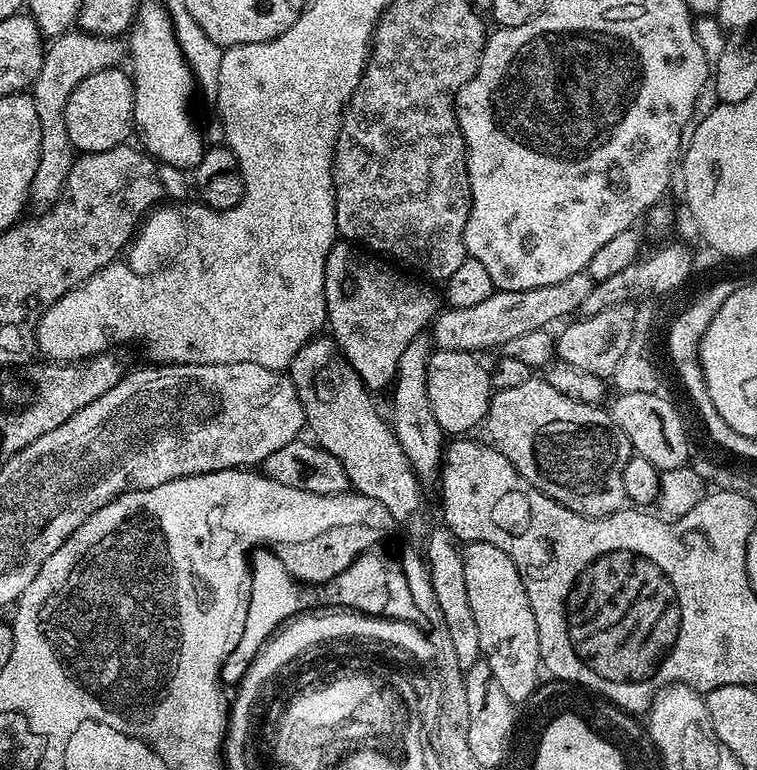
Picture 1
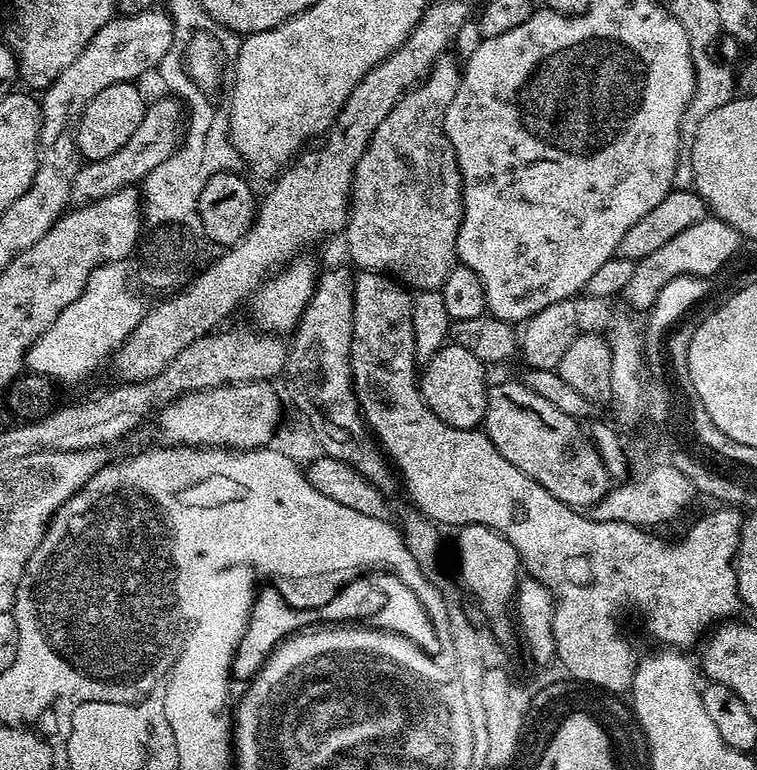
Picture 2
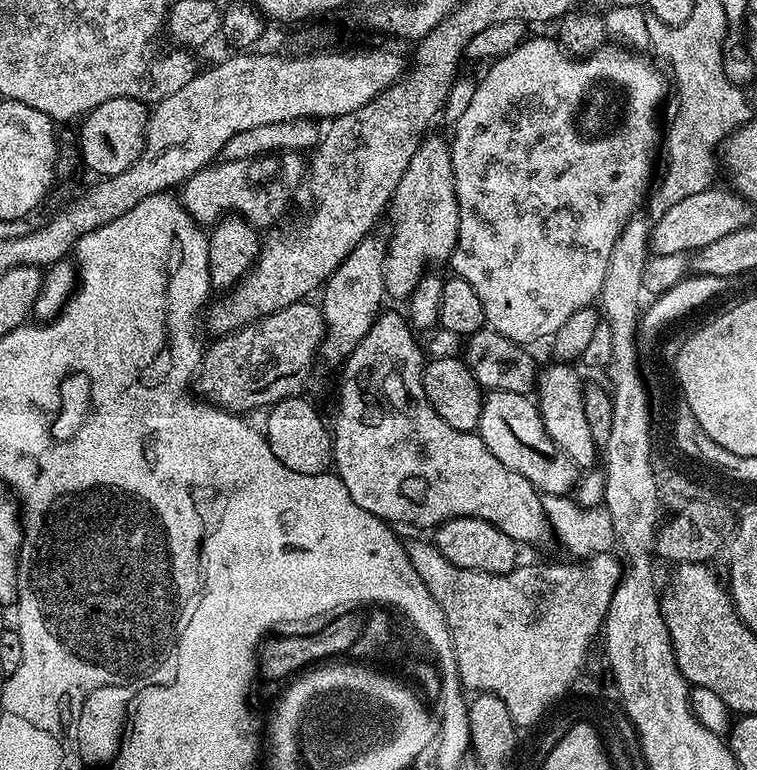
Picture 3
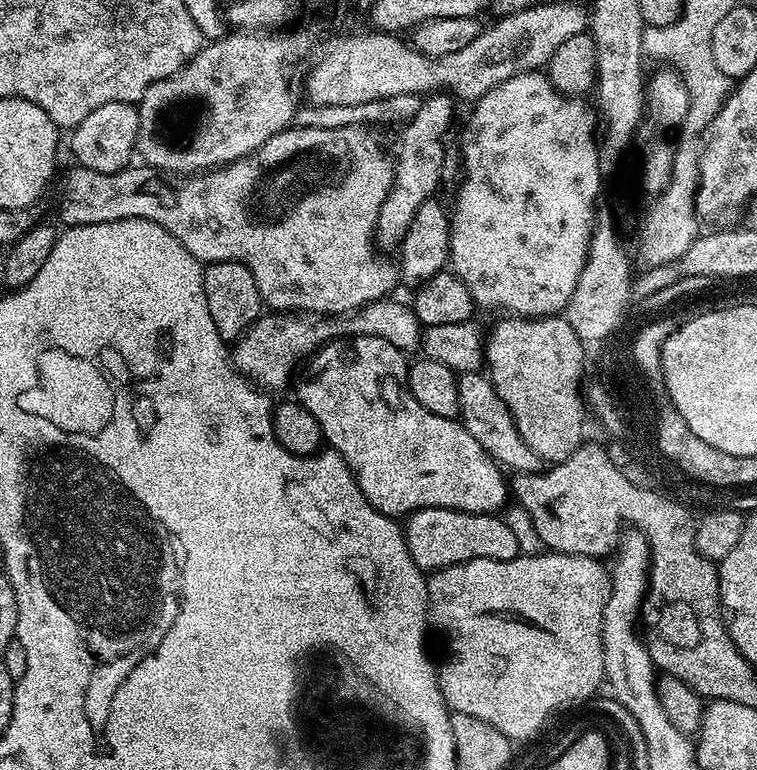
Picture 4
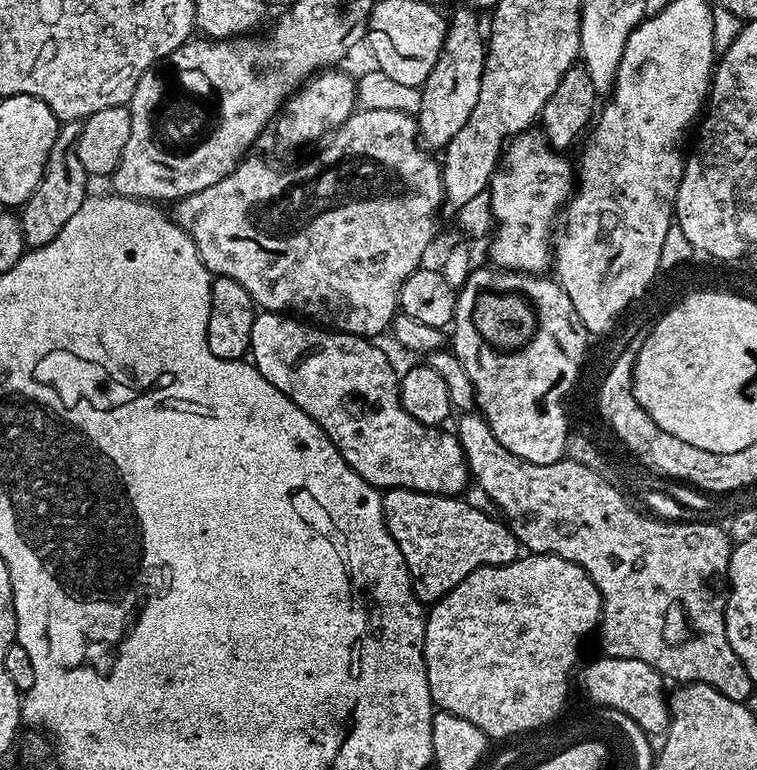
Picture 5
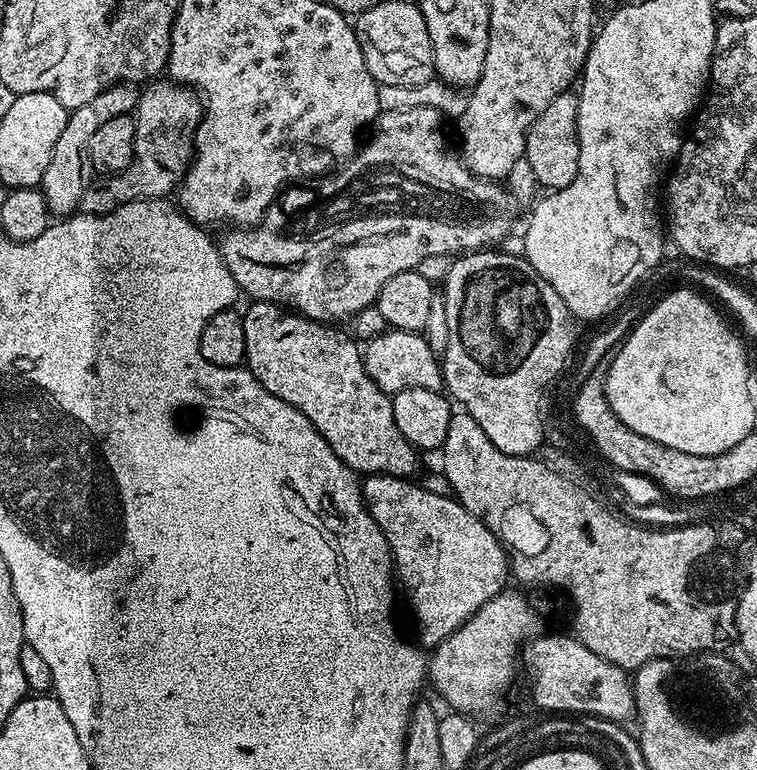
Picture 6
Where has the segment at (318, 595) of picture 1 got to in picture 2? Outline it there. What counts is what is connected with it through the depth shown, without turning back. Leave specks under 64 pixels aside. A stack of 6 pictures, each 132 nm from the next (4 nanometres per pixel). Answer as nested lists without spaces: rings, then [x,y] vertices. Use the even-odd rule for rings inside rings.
[[[372,570],[367,574],[357,576],[356,579],[344,585],[336,596],[330,598],[330,602],[326,602],[318,611],[315,608],[290,606],[284,601],[279,590],[271,586],[264,587],[257,591],[248,625],[242,634],[242,642],[238,642],[238,650],[232,659],[230,676],[233,681],[251,681],[281,642],[309,626],[319,625],[321,623],[321,621],[319,622],[320,616],[324,622],[368,622],[371,621],[368,620],[371,616],[376,616],[380,612],[380,617],[374,621],[377,629],[404,635],[433,658],[439,657],[441,655],[439,652],[443,648],[445,651],[445,641],[438,638],[422,602],[418,602],[414,590],[410,590],[410,586],[406,586],[406,582],[402,582],[394,573],[387,570]]]

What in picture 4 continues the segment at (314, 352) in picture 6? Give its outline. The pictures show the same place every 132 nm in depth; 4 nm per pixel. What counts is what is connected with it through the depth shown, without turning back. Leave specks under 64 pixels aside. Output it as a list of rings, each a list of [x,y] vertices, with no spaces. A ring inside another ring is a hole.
[[[353,336],[341,339],[339,342],[329,342],[311,357],[308,366],[308,377],[297,386],[295,399],[317,420],[318,426],[323,432],[323,439],[328,444],[332,443],[329,445],[348,463],[348,469],[354,474],[362,494],[370,502],[370,506],[374,506],[374,510],[393,518],[407,518],[411,512],[416,512],[420,508],[449,508],[455,512],[496,514],[509,503],[510,484],[507,479],[504,481],[503,474],[505,475],[505,473],[502,471],[501,465],[492,459],[489,452],[482,450],[482,446],[478,446],[474,434],[470,434],[470,430],[466,430],[459,419],[451,420],[442,418],[438,414],[430,414],[430,410],[426,410],[426,406],[419,404],[418,398],[414,398],[414,394],[410,394],[408,389],[409,357],[405,353],[399,352],[390,342],[386,342],[386,338]]]

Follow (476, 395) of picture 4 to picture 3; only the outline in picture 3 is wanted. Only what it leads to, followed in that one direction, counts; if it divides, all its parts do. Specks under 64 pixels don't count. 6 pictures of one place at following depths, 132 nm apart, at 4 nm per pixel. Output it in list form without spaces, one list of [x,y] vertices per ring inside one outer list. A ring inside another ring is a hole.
[[[489,391],[484,397],[478,435],[502,466],[518,470],[518,474],[530,481],[537,492],[568,496],[575,489],[578,483],[576,463],[564,455],[545,432],[535,399],[525,393]]]

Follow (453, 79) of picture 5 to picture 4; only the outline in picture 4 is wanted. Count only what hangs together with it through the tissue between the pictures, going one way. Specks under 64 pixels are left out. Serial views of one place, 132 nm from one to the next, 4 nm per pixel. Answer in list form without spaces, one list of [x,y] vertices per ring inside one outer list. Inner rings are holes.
[[[433,92],[421,99],[418,114],[414,114],[414,118],[403,125],[400,149],[394,152],[396,176],[392,179],[392,189],[386,196],[386,202],[382,202],[382,210],[376,223],[374,240],[381,249],[399,249],[410,222],[414,222],[414,214],[418,214],[418,206],[426,203],[439,189],[444,146],[448,136],[446,134],[452,124],[452,115],[456,112],[455,106],[457,107],[451,95]]]

